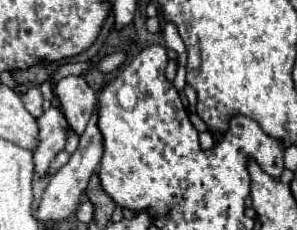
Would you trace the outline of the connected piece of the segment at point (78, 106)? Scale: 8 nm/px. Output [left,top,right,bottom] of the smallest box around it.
[56,75,96,135]

